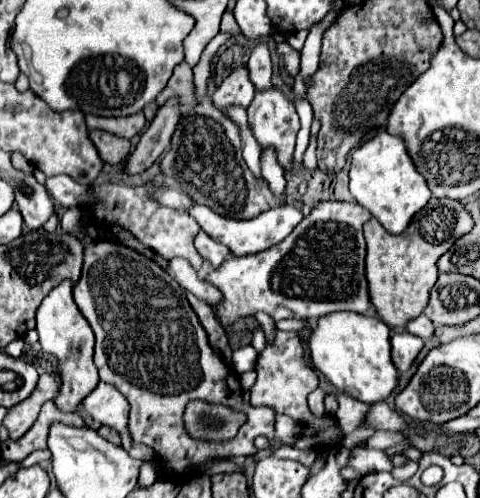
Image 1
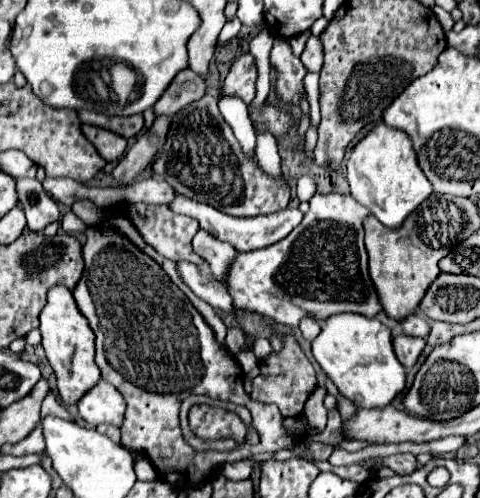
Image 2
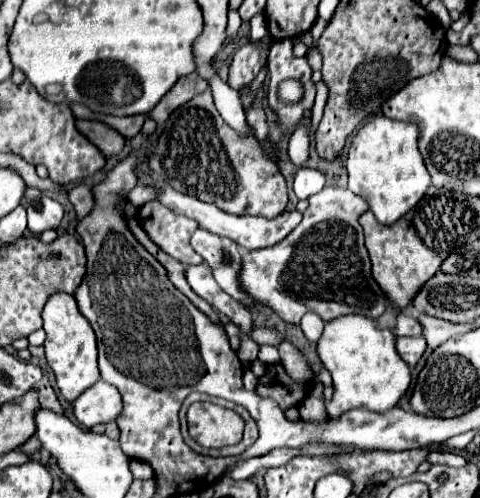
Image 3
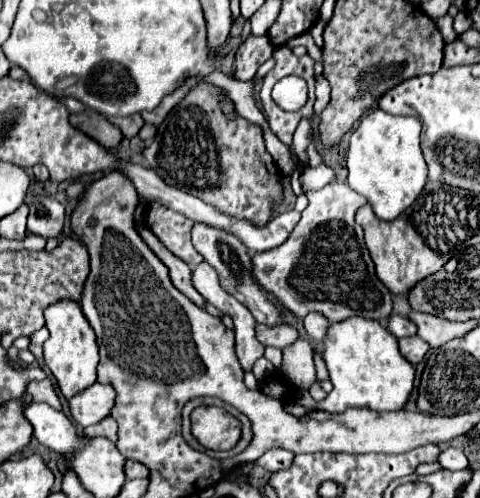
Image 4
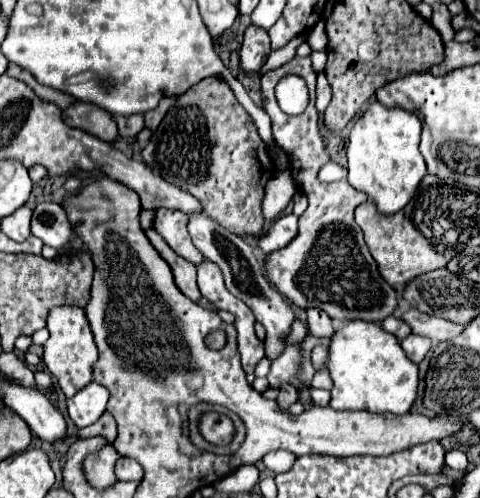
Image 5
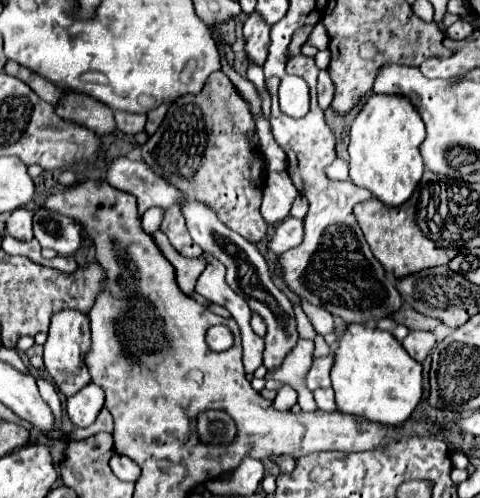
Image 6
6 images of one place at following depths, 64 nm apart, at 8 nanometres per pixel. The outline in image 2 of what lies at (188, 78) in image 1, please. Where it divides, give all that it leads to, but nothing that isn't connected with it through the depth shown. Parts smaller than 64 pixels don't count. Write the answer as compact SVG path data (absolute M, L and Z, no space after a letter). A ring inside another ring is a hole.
M184 68L174 76L172 84L158 98L158 102L154 104L154 112L156 116L160 114L174 116L178 110L200 100L202 96L204 96L204 78L192 72L190 68Z

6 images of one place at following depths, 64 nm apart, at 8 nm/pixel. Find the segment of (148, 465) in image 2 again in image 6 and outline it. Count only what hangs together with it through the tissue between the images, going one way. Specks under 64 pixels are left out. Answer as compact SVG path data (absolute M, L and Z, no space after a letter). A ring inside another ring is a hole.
M114 454L110 458L110 468L112 468L114 476L120 478L120 480L132 480L132 482L136 482L138 476L140 476L140 466L134 460L130 460L128 456Z

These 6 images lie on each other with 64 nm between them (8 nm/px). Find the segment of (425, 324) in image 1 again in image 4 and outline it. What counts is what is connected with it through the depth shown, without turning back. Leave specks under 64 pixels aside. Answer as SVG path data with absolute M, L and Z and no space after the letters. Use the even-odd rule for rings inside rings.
M392 314L390 320L388 320L388 330L396 338L416 336L416 324L412 324L412 320L408 320L408 316L396 316L396 314Z

